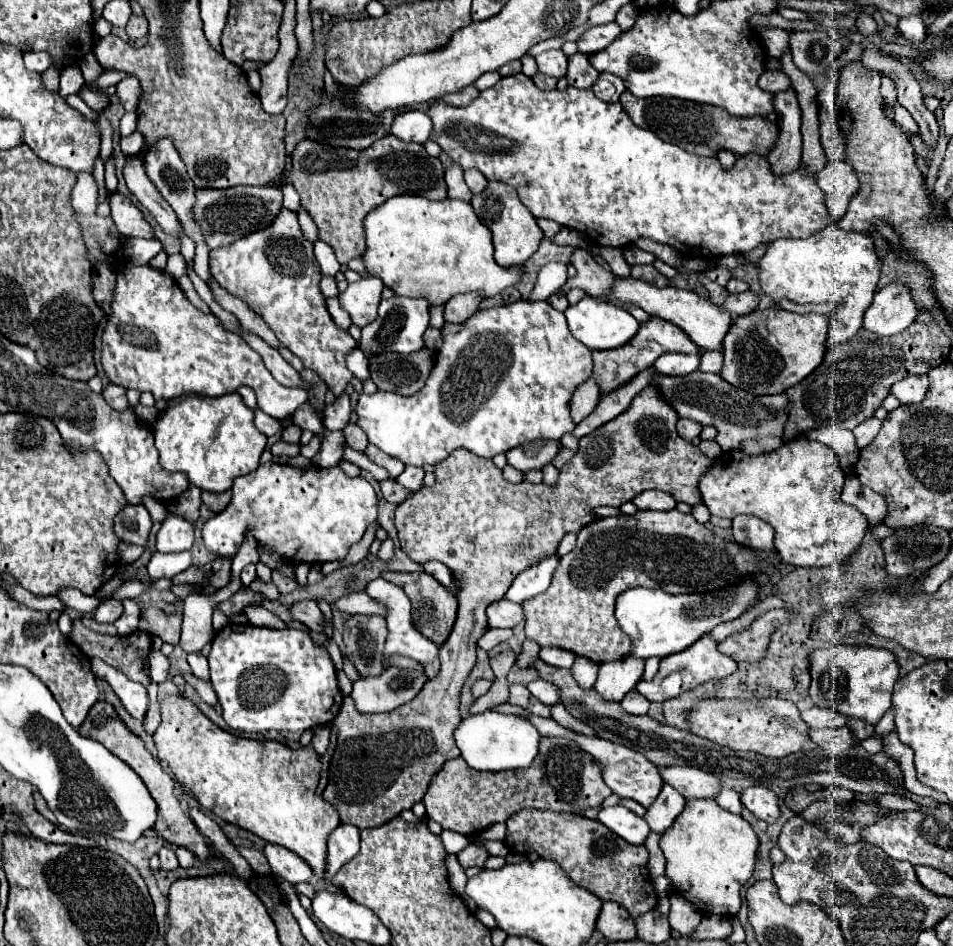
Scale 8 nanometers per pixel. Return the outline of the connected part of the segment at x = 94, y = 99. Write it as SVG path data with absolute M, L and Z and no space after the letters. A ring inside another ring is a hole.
M84 91L84 93L80 93L80 97L88 107L92 107L98 113L104 111L104 107L108 105L108 97L104 93L100 93L100 91Z

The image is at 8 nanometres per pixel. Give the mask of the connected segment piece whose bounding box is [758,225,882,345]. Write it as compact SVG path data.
M828 225L824 231L810 235L808 239L778 239L768 245L764 257L758 261L758 281L762 291L774 301L780 303L788 299L792 303L838 303L838 309L830 317L830 345L848 343L860 329L864 311L870 307L876 283L880 279L880 259L874 251L874 239L856 231L844 231L838 225Z

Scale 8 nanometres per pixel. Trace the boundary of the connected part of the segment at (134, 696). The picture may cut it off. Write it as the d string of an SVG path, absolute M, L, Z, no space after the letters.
M92 659L92 671L94 671L96 677L106 679L112 685L112 689L116 691L116 695L122 701L122 705L128 709L128 713L132 717L136 717L140 721L146 717L146 711L148 711L146 685L130 681L126 675L122 675L114 667L106 665L102 659Z

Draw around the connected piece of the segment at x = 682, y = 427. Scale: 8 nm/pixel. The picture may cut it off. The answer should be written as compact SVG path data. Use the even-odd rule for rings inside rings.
M678 419L676 429L678 429L678 435L680 435L680 437L684 437L686 441L690 441L692 437L698 437L698 435L700 435L700 431L702 431L700 423L694 423L692 419Z

